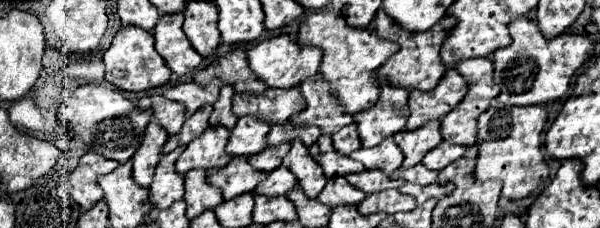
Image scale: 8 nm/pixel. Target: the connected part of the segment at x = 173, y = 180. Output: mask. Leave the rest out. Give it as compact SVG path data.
M176 148L170 154L164 154L156 166L154 180L150 184L150 204L158 210L170 208L174 202L184 196L184 176L178 176L174 164L184 148Z

